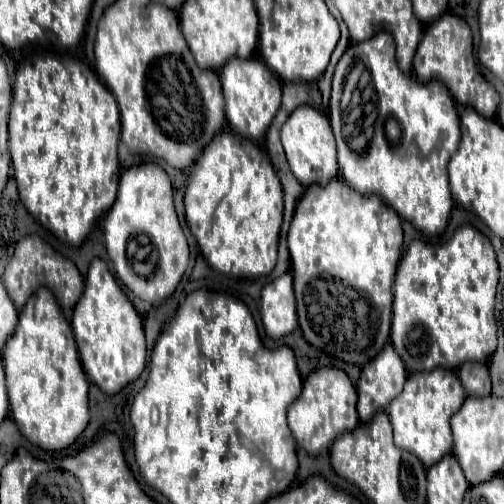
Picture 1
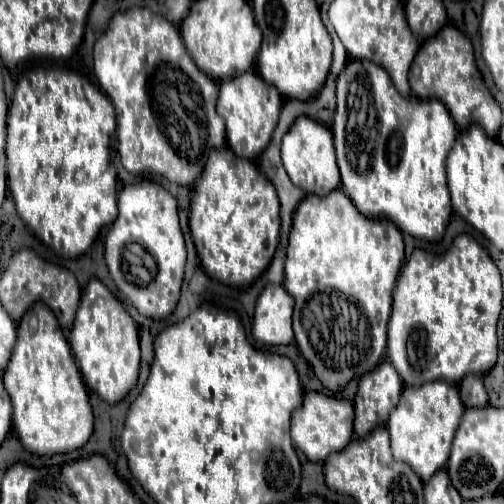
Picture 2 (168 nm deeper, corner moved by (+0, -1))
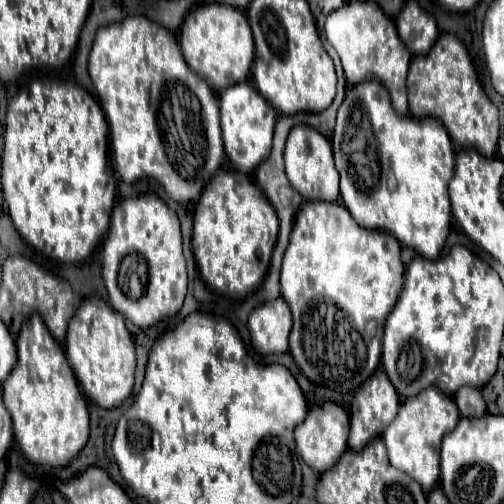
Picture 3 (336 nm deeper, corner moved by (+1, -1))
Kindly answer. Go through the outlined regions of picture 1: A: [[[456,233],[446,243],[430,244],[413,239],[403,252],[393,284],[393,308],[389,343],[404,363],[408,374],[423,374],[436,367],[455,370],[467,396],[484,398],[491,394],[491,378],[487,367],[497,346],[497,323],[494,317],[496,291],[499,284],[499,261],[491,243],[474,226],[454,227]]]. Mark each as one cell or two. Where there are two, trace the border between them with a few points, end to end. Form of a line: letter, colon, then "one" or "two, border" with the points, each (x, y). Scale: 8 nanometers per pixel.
A: two, border (486, 364), (483, 362), (466, 361), (455, 370)

